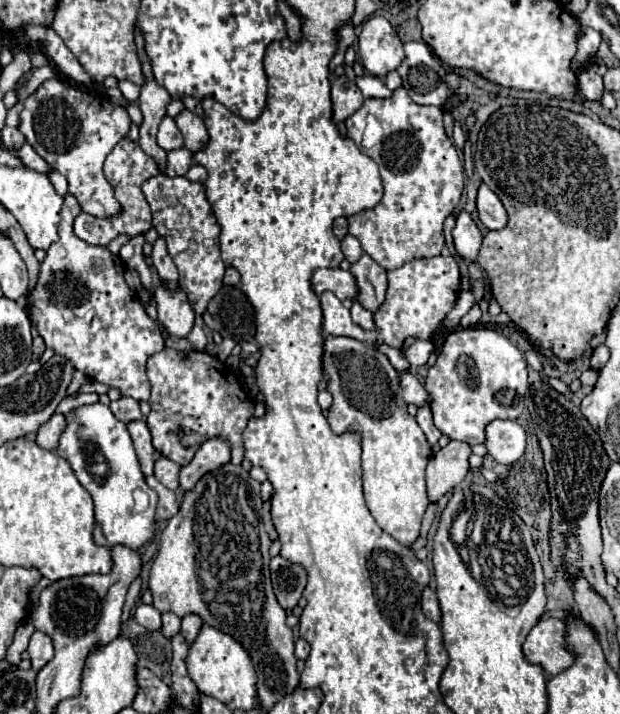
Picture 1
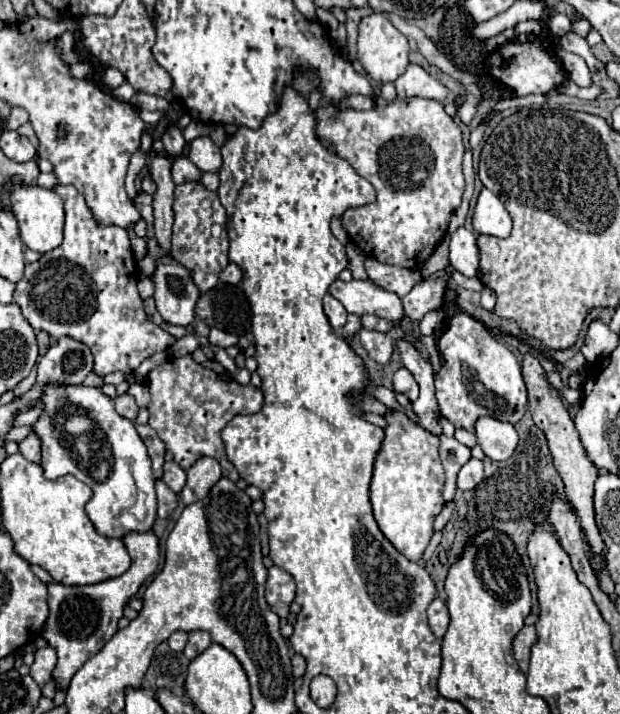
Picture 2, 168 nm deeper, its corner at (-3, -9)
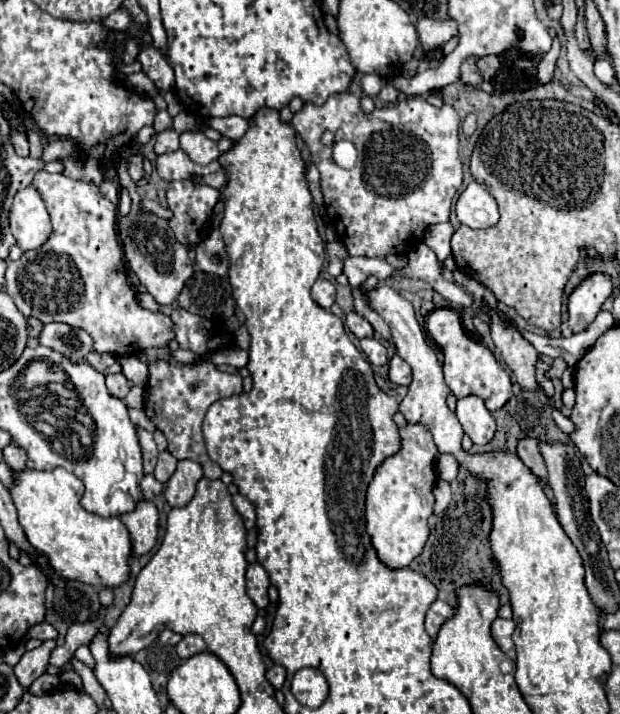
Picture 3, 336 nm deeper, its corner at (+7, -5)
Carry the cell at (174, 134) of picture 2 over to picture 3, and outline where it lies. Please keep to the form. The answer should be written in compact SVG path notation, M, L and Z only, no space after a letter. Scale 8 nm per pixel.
M172 128L156 134L156 146L154 146L154 152L156 152L156 154L174 152L174 150L178 150L178 148L180 148L180 146L178 146L178 134L176 134Z

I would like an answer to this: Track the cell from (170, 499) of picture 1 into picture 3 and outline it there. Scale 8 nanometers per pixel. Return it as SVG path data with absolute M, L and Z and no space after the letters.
M146 474L146 476L142 478L140 488L142 488L142 496L144 496L146 500L152 500L154 496L158 496L158 494L162 492L162 484L156 482L156 478L154 478L152 474Z

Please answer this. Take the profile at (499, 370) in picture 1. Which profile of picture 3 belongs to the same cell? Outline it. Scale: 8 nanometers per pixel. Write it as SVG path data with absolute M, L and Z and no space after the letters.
M436 308L426 316L426 330L428 330L428 336L436 342L436 346L440 346L444 354L442 370L444 370L444 380L450 388L450 394L454 394L456 398L478 396L480 400L484 400L490 412L500 410L512 398L512 376L508 368L482 342L476 342L474 338L470 338L456 310Z

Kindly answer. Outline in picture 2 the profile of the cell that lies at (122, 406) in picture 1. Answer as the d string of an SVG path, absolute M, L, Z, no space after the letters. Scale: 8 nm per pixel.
M122 394L122 396L116 396L116 412L124 418L130 418L130 420L136 420L136 414L138 414L138 406L136 406L136 400L134 396L130 394Z

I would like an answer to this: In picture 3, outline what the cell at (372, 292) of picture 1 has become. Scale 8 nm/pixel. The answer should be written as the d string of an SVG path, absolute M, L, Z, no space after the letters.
M356 312L346 314L344 324L350 328L350 332L352 332L356 338L366 338L366 336L372 336L372 334L374 334L370 322L368 322L362 314L356 314Z

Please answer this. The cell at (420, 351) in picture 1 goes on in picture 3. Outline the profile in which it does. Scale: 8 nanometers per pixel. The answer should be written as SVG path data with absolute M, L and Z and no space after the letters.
M362 338L360 348L362 348L362 352L366 354L366 358L368 358L368 362L372 366L382 366L382 364L388 362L388 352L386 352L386 348L384 348L384 344L380 340Z

